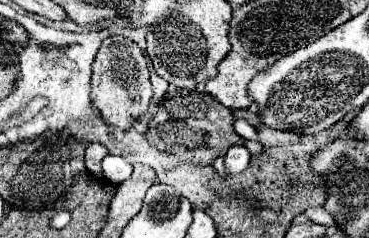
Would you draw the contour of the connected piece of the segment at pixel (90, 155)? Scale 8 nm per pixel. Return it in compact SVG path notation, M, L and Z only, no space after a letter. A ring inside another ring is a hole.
M87 144L87 148L85 148L85 166L87 166L87 170L91 174L103 176L101 174L101 160L103 160L105 154L107 154L105 146L101 146L101 144Z

